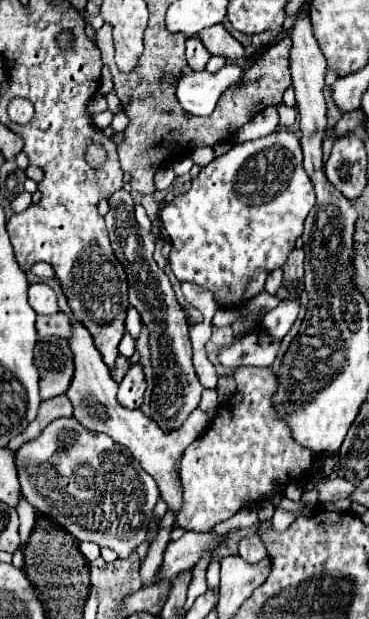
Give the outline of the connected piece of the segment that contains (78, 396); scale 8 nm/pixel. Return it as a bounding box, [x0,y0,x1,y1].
[67,319,209,513]

